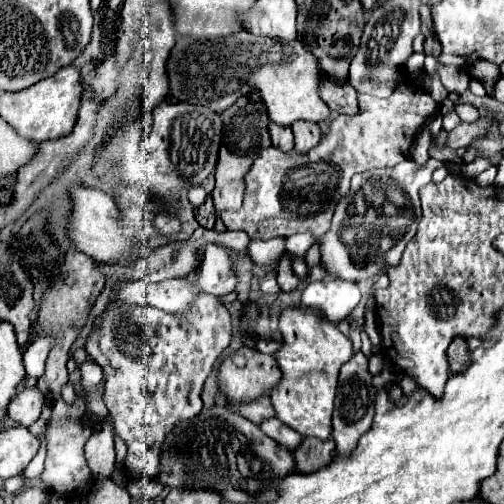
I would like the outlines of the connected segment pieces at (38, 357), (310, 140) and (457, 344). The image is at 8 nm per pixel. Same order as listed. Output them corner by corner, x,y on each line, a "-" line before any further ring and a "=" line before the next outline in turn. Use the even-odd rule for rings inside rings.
40,335
36,337
34,343
30,343
24,351
24,367
26,367
26,373
30,377
40,377
42,371
44,371
44,363
48,359
48,353
50,349
56,345
56,337
54,335
=
298,121
292,127
294,131
294,149
298,153
306,153
312,147
316,147
322,139
322,131
316,123
306,123
306,121
=
456,337
452,341
452,345
448,347
446,351
448,359
450,359
450,369
452,373
462,373
470,367
472,359
470,359
470,349
468,349
468,343
464,337

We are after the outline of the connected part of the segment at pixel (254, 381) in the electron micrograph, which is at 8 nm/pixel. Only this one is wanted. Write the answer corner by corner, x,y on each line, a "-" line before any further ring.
244,351
244,365
236,365
232,357
226,357
220,365
218,387
220,393
234,403
254,401
260,395
270,395
270,391
280,383
282,373
272,355
260,351

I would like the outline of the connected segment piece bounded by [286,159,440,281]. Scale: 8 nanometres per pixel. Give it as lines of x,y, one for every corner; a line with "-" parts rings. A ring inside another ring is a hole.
406,159
394,165
394,169
390,167
356,175
352,185
360,189
352,189
350,197
338,203
330,231
324,237
314,237
310,233
290,235
286,239
286,249
296,257
304,257
306,251
318,241
322,245
322,265
330,275
346,281
372,279
384,273
388,267
400,261
406,243
416,233
420,219
420,189
432,181
432,171
436,167
440,167
440,163
434,159
430,159
426,167

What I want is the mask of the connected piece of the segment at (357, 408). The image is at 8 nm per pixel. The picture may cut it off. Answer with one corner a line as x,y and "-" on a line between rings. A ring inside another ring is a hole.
358,351
340,369
340,379
338,379
336,407
334,407
334,417
332,417
332,427
334,427
332,437
336,441
336,453
338,455
350,455
350,451
354,451
354,447
358,445
358,439
372,427
374,393
376,393
376,389
372,387
372,375
368,371
368,357
362,351

